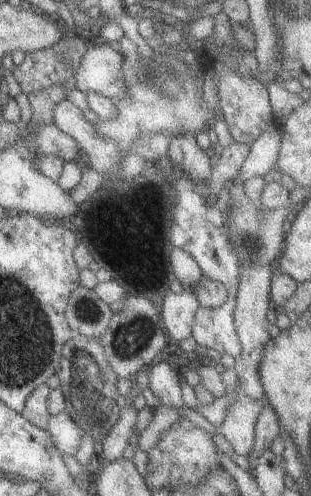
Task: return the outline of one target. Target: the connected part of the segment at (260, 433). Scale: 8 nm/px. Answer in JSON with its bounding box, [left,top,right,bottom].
[246,403,281,469]

